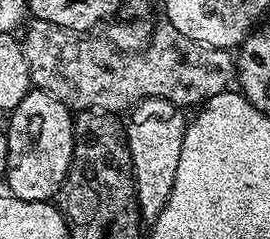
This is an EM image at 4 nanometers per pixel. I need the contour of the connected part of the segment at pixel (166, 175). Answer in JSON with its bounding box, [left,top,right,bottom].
[126,97,188,223]

